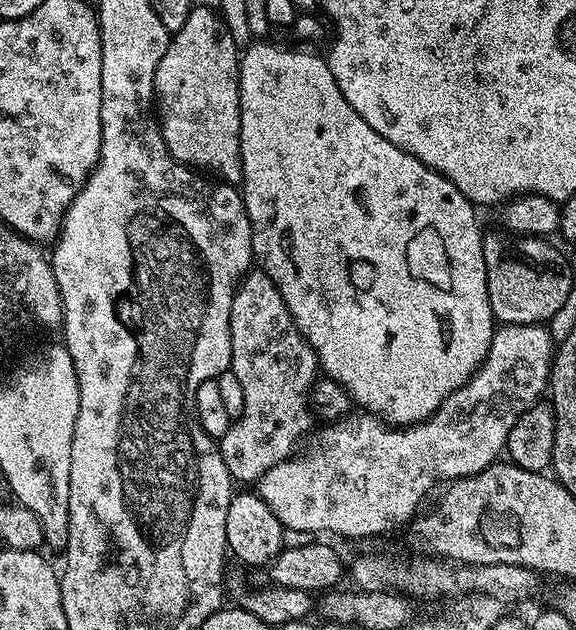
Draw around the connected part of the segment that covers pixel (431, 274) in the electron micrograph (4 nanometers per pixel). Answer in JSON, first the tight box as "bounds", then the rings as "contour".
{"bounds":[238,43,496,427],"contour":[[[264,43],[251,44],[249,48],[241,54],[240,64],[238,67],[238,90],[240,91],[240,155],[242,156],[242,183],[240,192],[242,194],[242,202],[246,208],[246,214],[250,220],[252,227],[252,247],[254,248],[254,256],[261,272],[267,273],[272,279],[272,283],[280,291],[280,295],[284,299],[284,303],[288,307],[288,311],[292,315],[292,319],[296,323],[296,327],[301,331],[306,342],[314,349],[314,354],[318,356],[319,370],[329,380],[335,381],[337,385],[348,391],[351,402],[355,406],[361,407],[367,413],[373,413],[375,417],[381,417],[387,425],[395,427],[405,427],[408,425],[416,425],[419,421],[427,421],[437,409],[444,403],[444,399],[448,399],[448,395],[452,395],[458,389],[469,381],[470,376],[475,373],[481,365],[482,361],[488,355],[490,344],[496,332],[496,322],[492,315],[492,307],[488,303],[488,287],[486,286],[486,268],[484,267],[484,255],[482,250],[482,239],[484,229],[478,226],[478,217],[475,206],[471,205],[470,200],[464,196],[455,185],[448,179],[444,179],[444,175],[440,175],[435,169],[429,169],[424,163],[420,163],[420,159],[416,159],[408,151],[404,151],[400,147],[396,147],[396,143],[388,143],[388,139],[384,139],[384,135],[376,135],[376,131],[372,131],[372,127],[368,127],[368,123],[364,123],[364,119],[360,119],[360,115],[356,115],[356,111],[352,111],[352,103],[348,103],[348,99],[344,99],[344,95],[340,95],[340,87],[336,87],[336,79],[332,79],[332,71],[329,64],[325,60],[322,61],[314,53],[297,53],[294,49],[281,49],[278,45],[260,45]]]}

